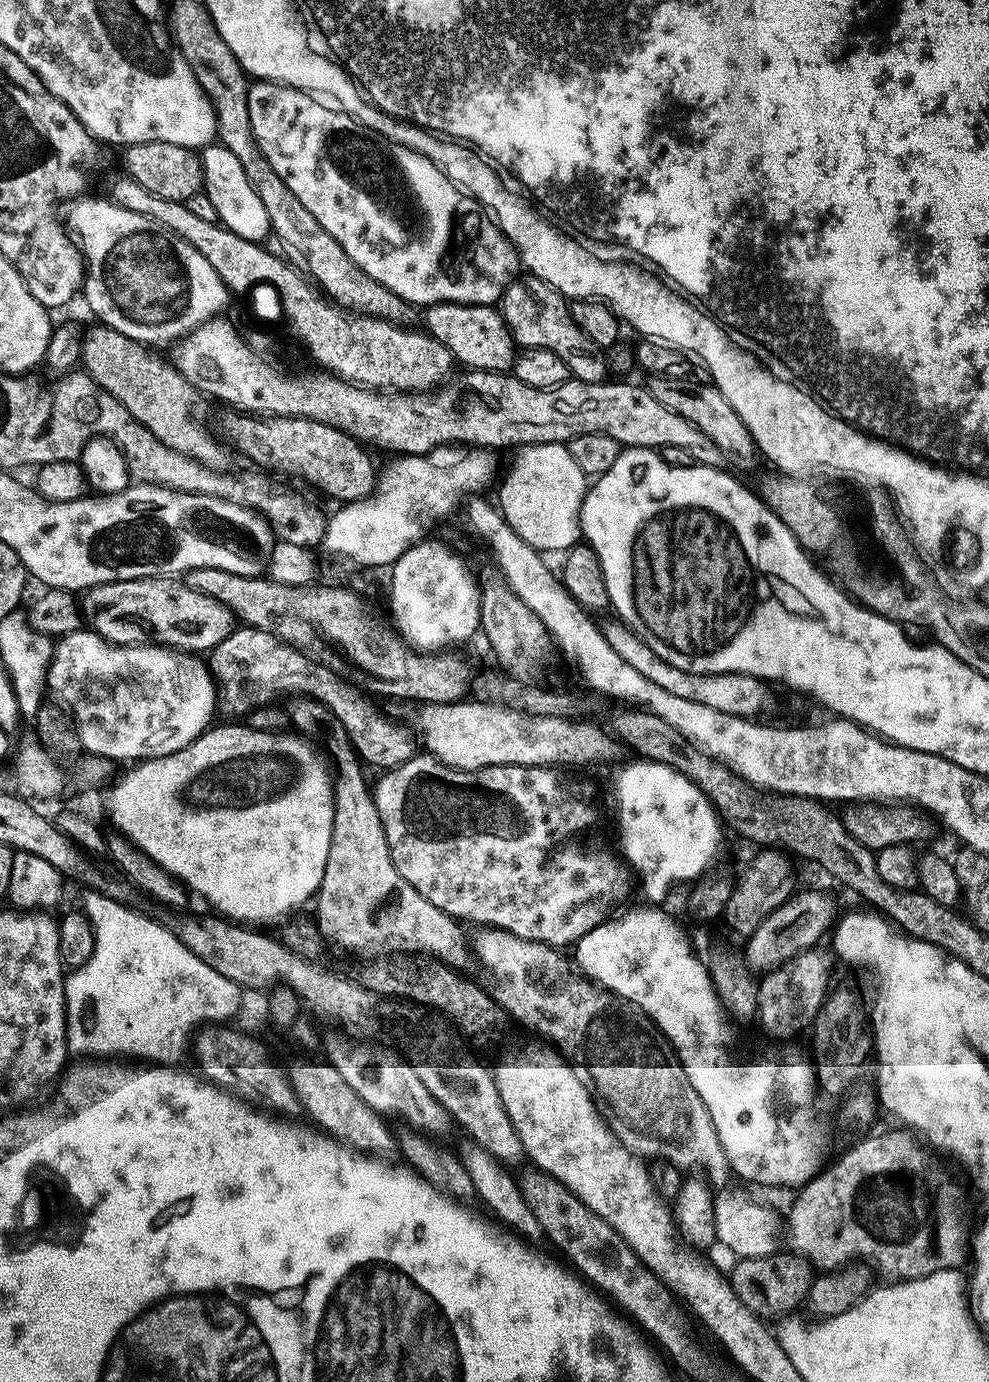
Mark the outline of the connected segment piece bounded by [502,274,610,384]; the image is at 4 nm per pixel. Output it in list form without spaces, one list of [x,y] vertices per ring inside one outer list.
[[[528,274],[512,281],[504,290],[502,311],[513,339],[521,349],[545,348],[554,350],[562,362],[566,362],[569,373],[575,379],[591,384],[603,384],[610,369],[605,349],[600,348],[586,336],[574,322],[569,301],[546,282]]]

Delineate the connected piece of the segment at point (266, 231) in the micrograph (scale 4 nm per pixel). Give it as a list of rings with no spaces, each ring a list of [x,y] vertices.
[[[219,142],[205,147],[202,159],[204,161],[202,190],[210,198],[210,202],[214,202],[217,221],[227,231],[240,235],[243,239],[257,242],[267,241],[270,235],[270,225],[266,206],[262,206],[262,198],[258,198],[250,178],[246,178],[246,170],[242,170],[242,162],[238,162],[238,158],[234,158],[234,154],[230,154],[230,150]]]

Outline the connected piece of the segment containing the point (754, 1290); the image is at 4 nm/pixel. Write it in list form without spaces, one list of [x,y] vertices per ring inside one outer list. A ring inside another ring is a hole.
[[[781,1250],[769,1256],[745,1256],[735,1261],[730,1271],[734,1294],[744,1303],[745,1309],[761,1318],[776,1316],[807,1297],[814,1279],[814,1269],[807,1256],[795,1250]],[[788,1251],[788,1252],[787,1252]]]

